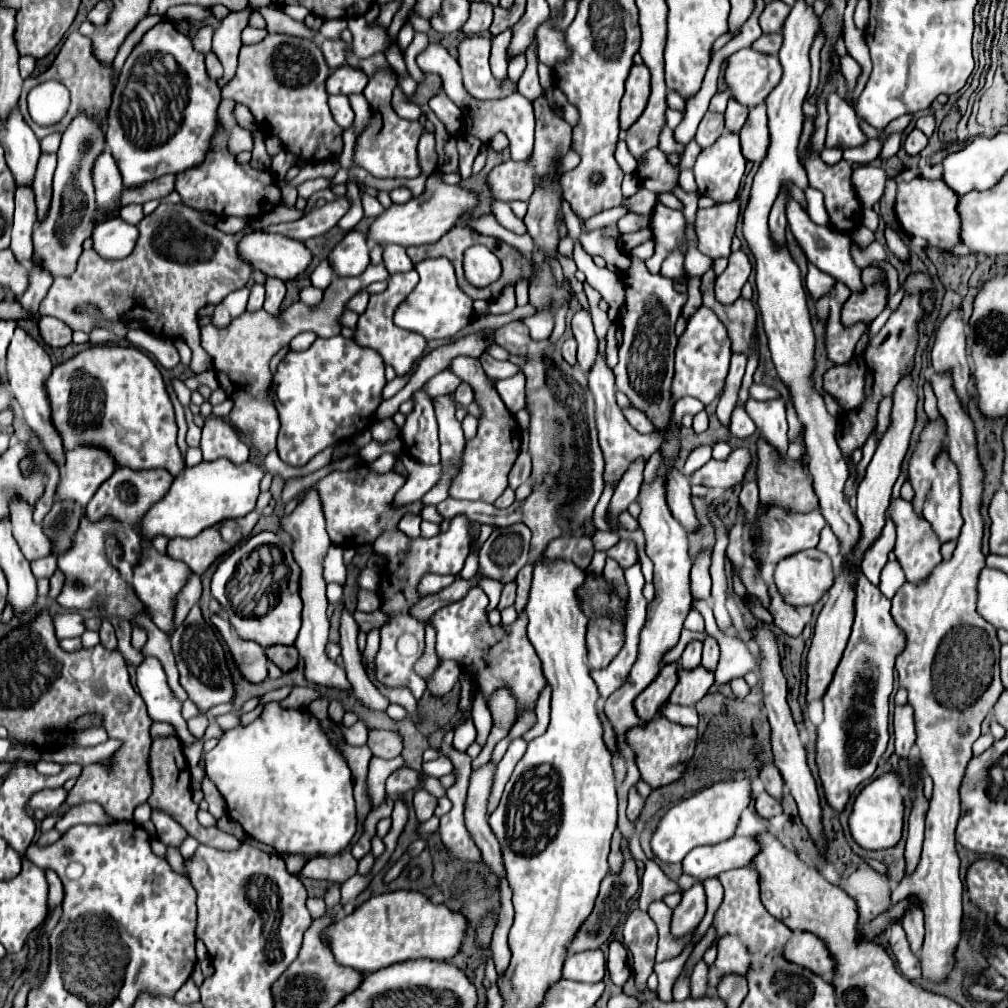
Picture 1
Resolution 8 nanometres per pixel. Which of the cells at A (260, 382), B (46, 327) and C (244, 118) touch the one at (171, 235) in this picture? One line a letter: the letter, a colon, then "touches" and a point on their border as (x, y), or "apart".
A: touches (204, 349)
B: touches (59, 319)
C: apart

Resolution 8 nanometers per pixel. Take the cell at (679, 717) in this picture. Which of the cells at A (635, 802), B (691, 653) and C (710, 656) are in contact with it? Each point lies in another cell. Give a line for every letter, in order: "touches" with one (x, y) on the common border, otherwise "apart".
A: apart
B: apart
C: apart

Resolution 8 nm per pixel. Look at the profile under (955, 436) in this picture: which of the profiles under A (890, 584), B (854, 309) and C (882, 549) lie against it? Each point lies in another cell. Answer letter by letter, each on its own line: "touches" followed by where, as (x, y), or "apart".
A: touches (898, 589)
B: apart
C: apart

